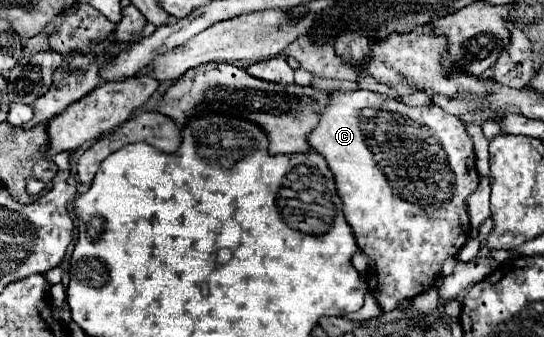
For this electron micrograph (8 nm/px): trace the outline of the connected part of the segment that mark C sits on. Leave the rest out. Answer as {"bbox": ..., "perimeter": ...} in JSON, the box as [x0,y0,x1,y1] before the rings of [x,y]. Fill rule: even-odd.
{"bbox":[309,90,479,312],"perimeter":[[[369,90],[335,92],[329,108],[321,112],[321,124],[317,124],[309,144],[329,160],[329,168],[337,178],[337,190],[341,190],[345,204],[345,218],[359,248],[371,262],[367,284],[379,306],[391,312],[397,310],[401,302],[413,300],[421,292],[433,288],[441,276],[443,262],[457,256],[469,240],[467,198],[479,186],[473,138],[467,134],[461,118],[447,114],[439,106],[411,108]]]}

